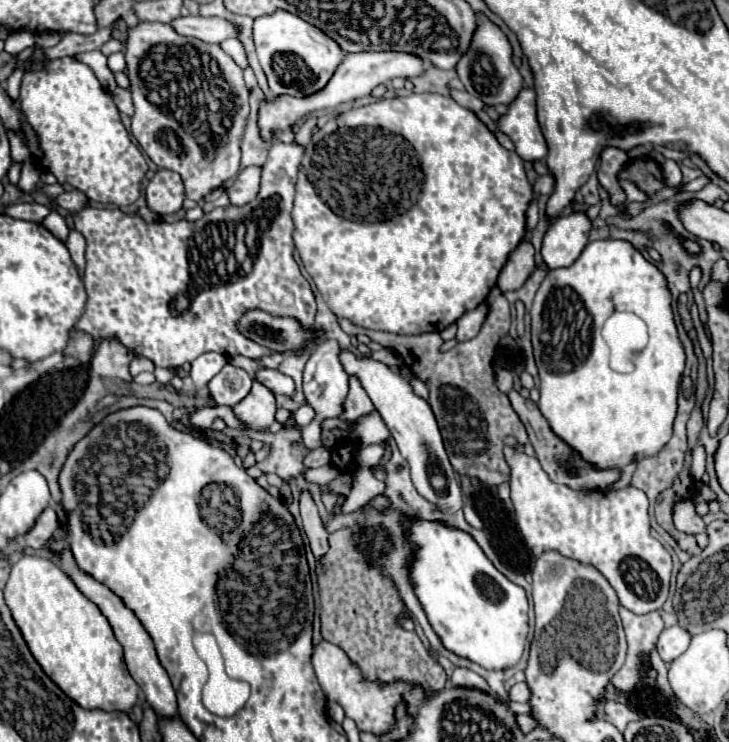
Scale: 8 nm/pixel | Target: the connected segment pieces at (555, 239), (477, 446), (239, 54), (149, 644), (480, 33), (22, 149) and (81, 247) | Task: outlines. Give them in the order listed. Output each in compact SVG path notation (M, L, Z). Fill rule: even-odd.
M571 212L557 218L543 238L541 256L549 268L571 266L589 242L591 220L585 212Z
M495 286L485 298L485 304L489 312L485 316L485 322L479 334L473 340L455 344L445 354L439 352L441 336L437 332L405 336L405 334L361 330L357 324L343 318L339 320L339 324L351 336L357 336L363 332L371 336L373 342L379 342L381 346L401 354L401 358L413 370L413 374L417 378L423 378L429 384L429 402L441 426L441 436L443 436L445 450L449 454L453 470L459 476L477 478L487 486L501 486L503 482L509 482L509 474L511 474L509 464L503 456L503 446L505 446L503 442L507 436L513 436L519 444L525 444L527 432L519 416L513 412L509 398L503 392L499 392L495 384L495 374L491 368L495 346L499 338L507 334L511 324L509 302L505 300L503 292Z
M227 38L227 40L223 40L223 42L221 42L221 48L223 48L229 56L233 56L233 60L235 60L241 68L247 66L247 56L245 56L245 50L243 50L243 44L241 44L239 38Z
M59 530L59 538L55 538L55 542L51 542L51 548L57 550L57 552L61 552L61 562L59 562L61 568L63 568L67 574L71 574L75 586L77 586L91 602L95 602L95 604L99 606L99 610L103 612L103 616L109 620L109 624L111 624L111 628L113 628L117 640L119 640L121 646L125 648L125 664L127 664L127 668L129 668L129 674L133 676L133 680L135 680L135 682L139 684L139 688L143 690L143 694L145 694L149 706L151 706L151 708L155 710L155 714L157 714L159 718L163 718L163 720L165 720L165 718L177 718L179 712L177 712L175 690L173 690L173 686L171 686L171 682L169 682L169 676L167 676L165 668L161 666L161 662L159 662L159 658L157 658L157 654L155 654L153 640L151 640L149 634L145 632L143 624L141 624L141 622L137 620L137 616L121 602L119 596L115 596L107 586L103 586L101 582L93 580L91 576L87 576L85 572L81 572L81 570L75 566L75 560L71 558L69 544L67 544L67 534L65 534L63 530Z
M477 14L477 28L473 32L469 50L457 62L457 74L459 74L459 80L463 82L465 90L471 96L477 96L479 100L483 100L487 106L509 104L523 86L523 78L513 64L513 48L511 48L507 36L485 14Z
M9 132L9 140L11 140L11 148L13 148L13 152L11 152L11 156L13 156L13 162L25 162L31 154L29 154L29 148L21 142L21 138L19 136L15 136L13 132Z
M71 230L69 240L67 240L67 248L71 252L71 258L73 258L81 278L83 278L83 268L85 268L85 246L87 246L87 242L85 242L83 234L77 230Z

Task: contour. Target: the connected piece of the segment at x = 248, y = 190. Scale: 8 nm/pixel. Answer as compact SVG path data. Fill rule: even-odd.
M257 166L241 170L241 174L235 178L235 182L227 188L229 204L231 206L249 204L259 192L259 178L261 178L261 168L257 168Z

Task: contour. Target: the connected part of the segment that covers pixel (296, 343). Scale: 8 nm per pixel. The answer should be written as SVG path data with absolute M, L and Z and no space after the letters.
M247 310L239 322L237 322L237 330L239 334L243 334L245 338L273 350L279 354L301 354L309 344L317 344L321 342L325 330L315 330L315 328L305 328L297 318L291 316L275 316L269 314L265 310Z

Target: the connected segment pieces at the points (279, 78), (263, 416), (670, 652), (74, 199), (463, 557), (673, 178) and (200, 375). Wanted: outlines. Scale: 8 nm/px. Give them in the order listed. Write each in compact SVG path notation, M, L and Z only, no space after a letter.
M275 10L273 14L255 18L253 42L273 94L301 96L321 90L345 56L327 34L287 10Z
M259 382L253 384L249 398L243 398L237 406L233 406L237 420L241 420L253 432L265 432L275 420L275 410L273 392Z
M671 626L661 632L657 640L657 652L661 660L669 664L687 650L689 642L691 642L691 636L687 634L687 630L681 630L681 626Z
M73 190L73 192L63 192L63 194L59 194L59 196L55 198L55 202L57 202L57 206L61 206L61 208L65 208L65 210L69 210L69 212L79 212L81 208L85 208L87 198L85 198L85 194Z
M401 514L405 538L413 546L409 580L441 644L485 670L505 670L519 662L529 632L527 594L501 574L469 532L437 520Z
M665 160L661 170L663 170L663 178L665 178L667 186L679 186L681 184L681 170L679 170L675 160Z
M207 352L207 354L201 354L197 360L191 362L191 380L193 380L193 386L197 390L201 390L203 386L207 386L207 382L219 374L219 370L227 364L227 358L223 354L217 354L217 352Z

